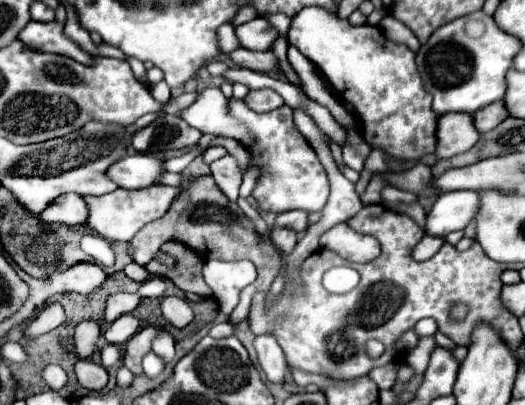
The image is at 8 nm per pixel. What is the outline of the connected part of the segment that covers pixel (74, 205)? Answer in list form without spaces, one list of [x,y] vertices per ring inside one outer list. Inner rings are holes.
[[[76,193],[62,195],[62,199],[56,199],[56,203],[48,205],[48,211],[40,213],[40,219],[46,223],[64,223],[64,225],[82,225],[86,223],[88,211],[84,197]]]

